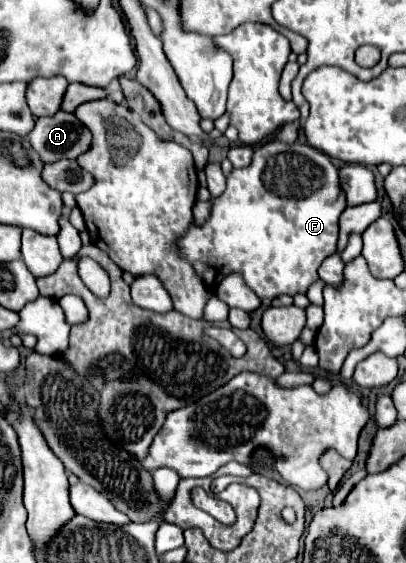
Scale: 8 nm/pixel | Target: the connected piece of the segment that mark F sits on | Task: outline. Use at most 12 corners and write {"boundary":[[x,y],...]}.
{"boundary":[[268,142],[176,248],[210,290],[306,294],[346,198],[308,144]]}

